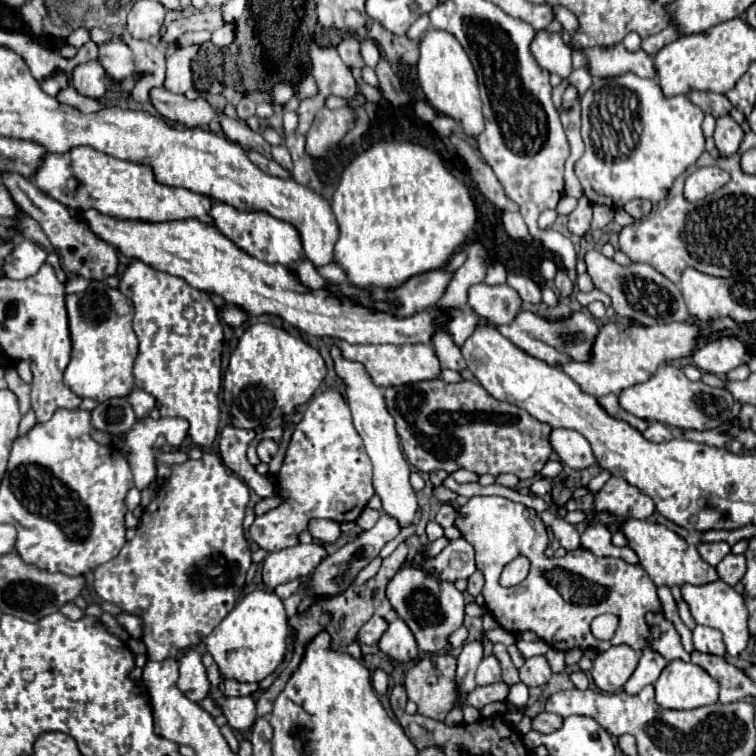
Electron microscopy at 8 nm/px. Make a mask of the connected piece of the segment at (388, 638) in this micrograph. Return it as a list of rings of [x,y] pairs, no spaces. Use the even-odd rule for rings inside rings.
[[[395,619],[393,623],[389,623],[389,629],[383,633],[379,641],[379,649],[399,663],[417,659],[419,655],[417,641],[403,619]]]

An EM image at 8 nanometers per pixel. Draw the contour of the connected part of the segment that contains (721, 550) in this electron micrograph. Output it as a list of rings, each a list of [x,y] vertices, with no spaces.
[[[699,543],[699,553],[709,565],[717,565],[727,553],[731,553],[731,547],[727,543]]]

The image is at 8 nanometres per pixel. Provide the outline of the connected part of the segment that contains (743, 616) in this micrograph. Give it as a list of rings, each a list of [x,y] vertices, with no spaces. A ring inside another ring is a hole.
[[[711,581],[705,585],[689,585],[687,583],[681,587],[681,595],[683,595],[683,601],[691,609],[693,619],[699,625],[707,625],[707,627],[719,629],[723,633],[723,641],[727,645],[729,655],[737,657],[747,647],[747,643],[751,639],[751,635],[747,631],[747,607],[745,607],[743,597],[731,585],[727,585],[723,581]]]

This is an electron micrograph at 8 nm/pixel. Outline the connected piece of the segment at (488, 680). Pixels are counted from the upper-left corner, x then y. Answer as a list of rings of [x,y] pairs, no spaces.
[[[489,655],[477,669],[477,685],[491,685],[497,681],[501,681],[501,665],[493,655]]]

